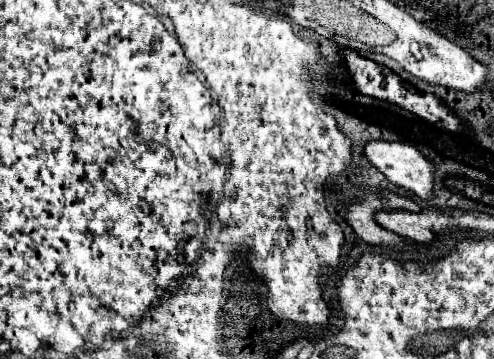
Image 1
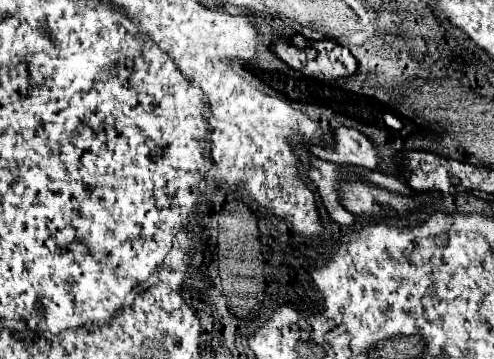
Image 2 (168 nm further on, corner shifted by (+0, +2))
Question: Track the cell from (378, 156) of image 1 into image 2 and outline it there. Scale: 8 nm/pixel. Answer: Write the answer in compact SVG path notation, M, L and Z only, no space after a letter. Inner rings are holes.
M340 126L336 128L334 136L336 136L334 148L310 146L310 152L322 160L342 166L362 166L368 170L376 170L380 166L378 146L358 130Z

